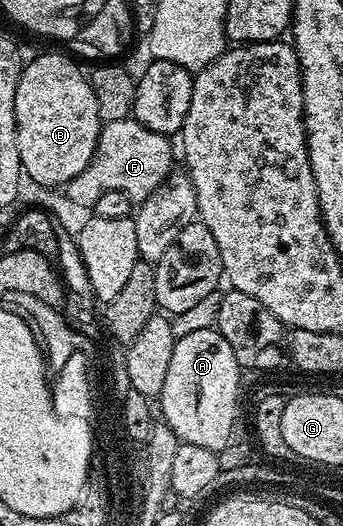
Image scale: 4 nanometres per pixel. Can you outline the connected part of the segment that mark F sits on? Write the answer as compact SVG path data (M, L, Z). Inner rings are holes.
M133 116L105 122L88 167L71 179L64 193L70 196L72 204L86 207L93 207L100 195L110 191L123 192L134 203L141 203L166 184L167 177L175 168L176 149L170 146L170 141L167 134L144 127Z

